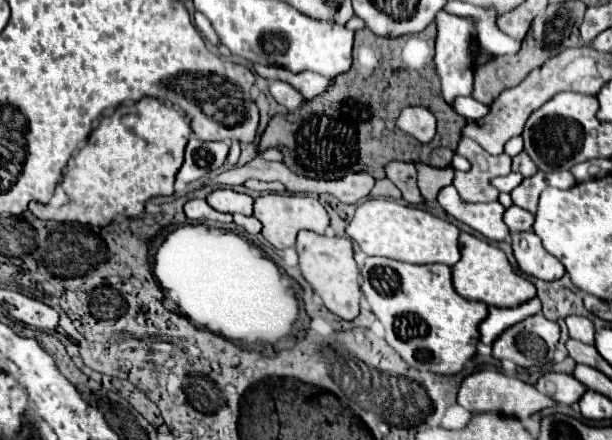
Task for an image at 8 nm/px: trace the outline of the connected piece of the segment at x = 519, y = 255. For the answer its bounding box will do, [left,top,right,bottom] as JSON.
[513,232,565,280]

